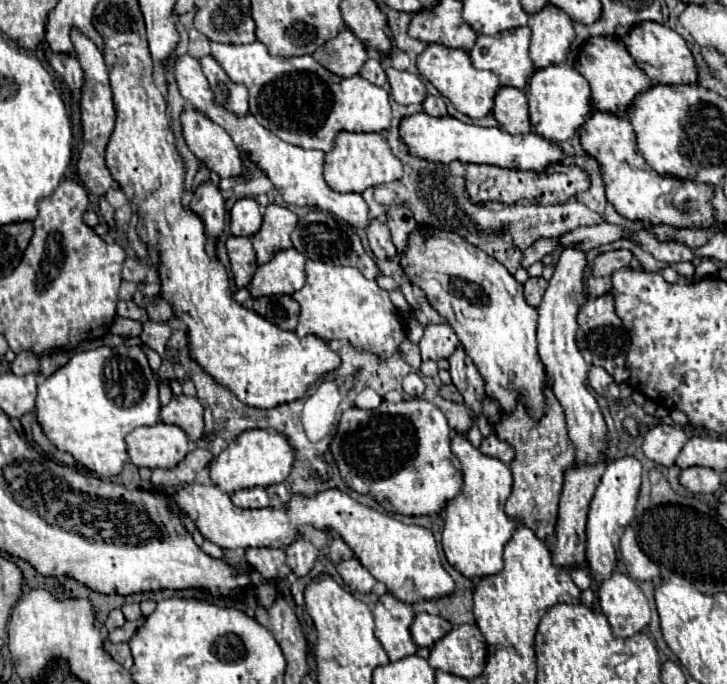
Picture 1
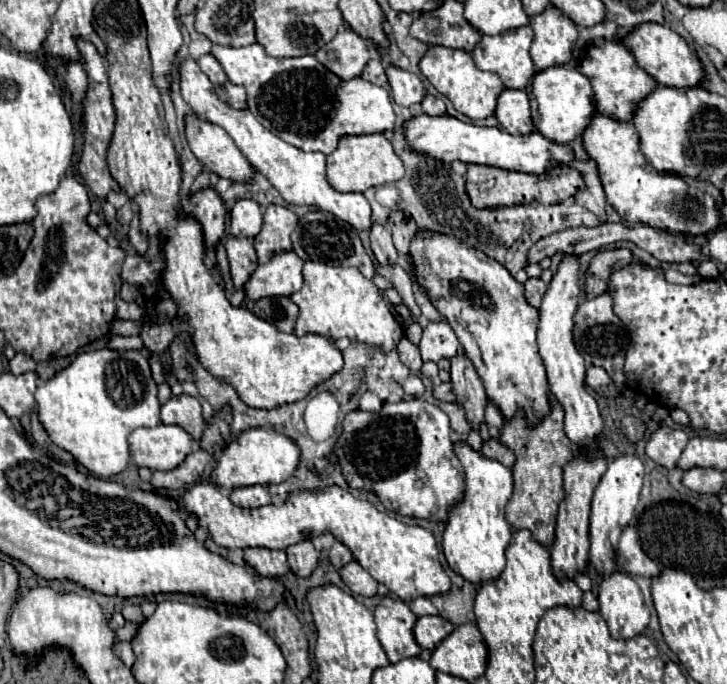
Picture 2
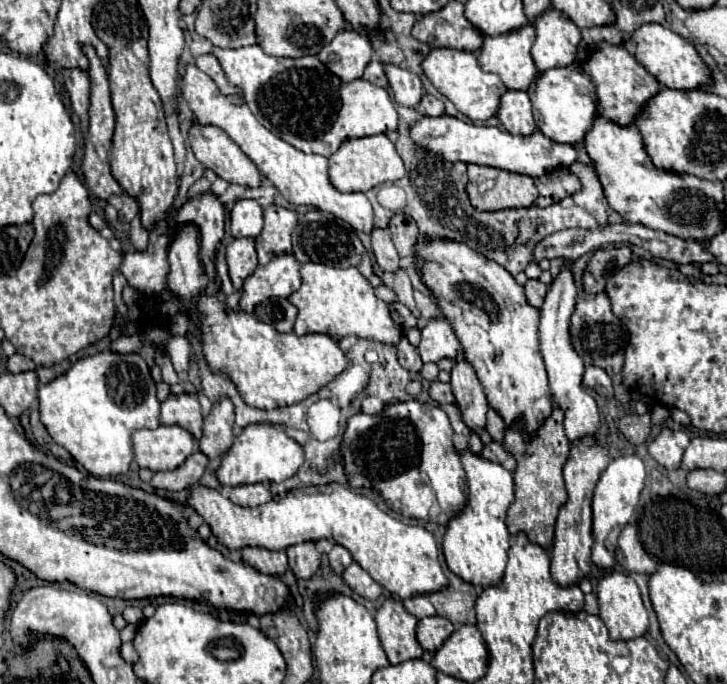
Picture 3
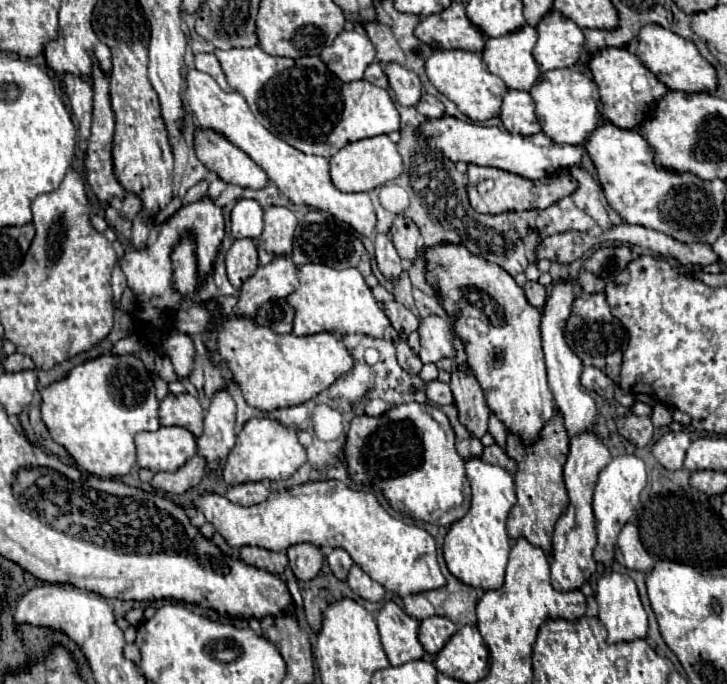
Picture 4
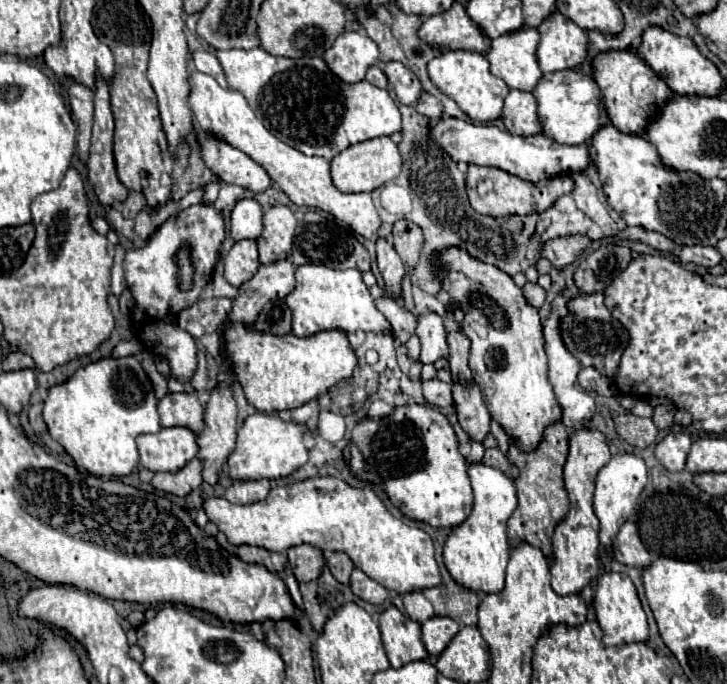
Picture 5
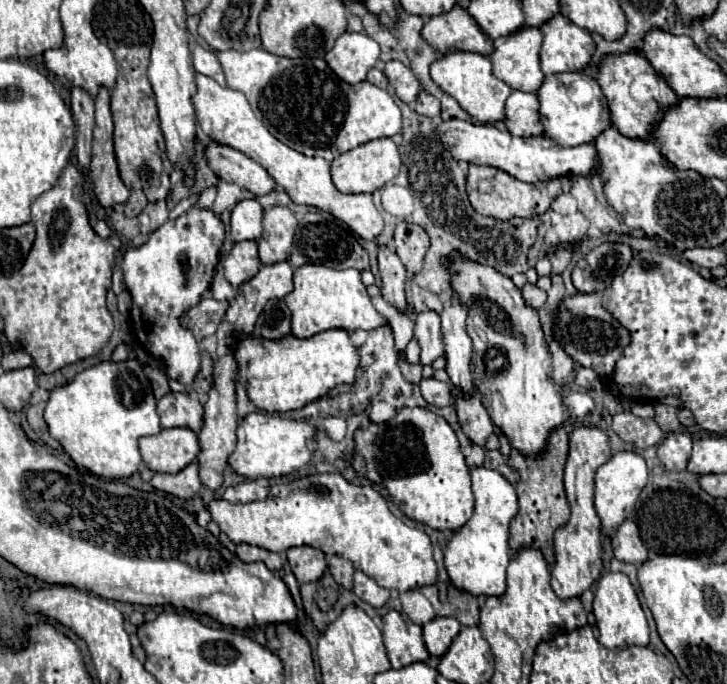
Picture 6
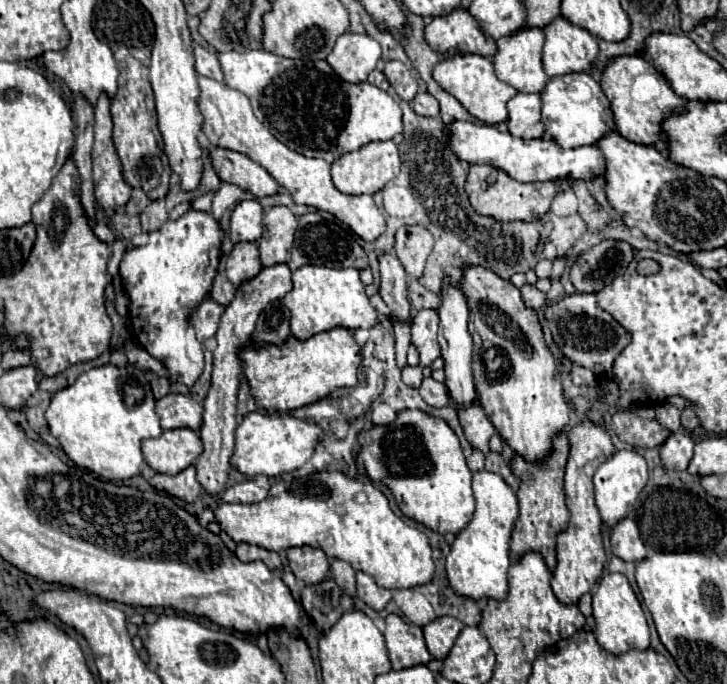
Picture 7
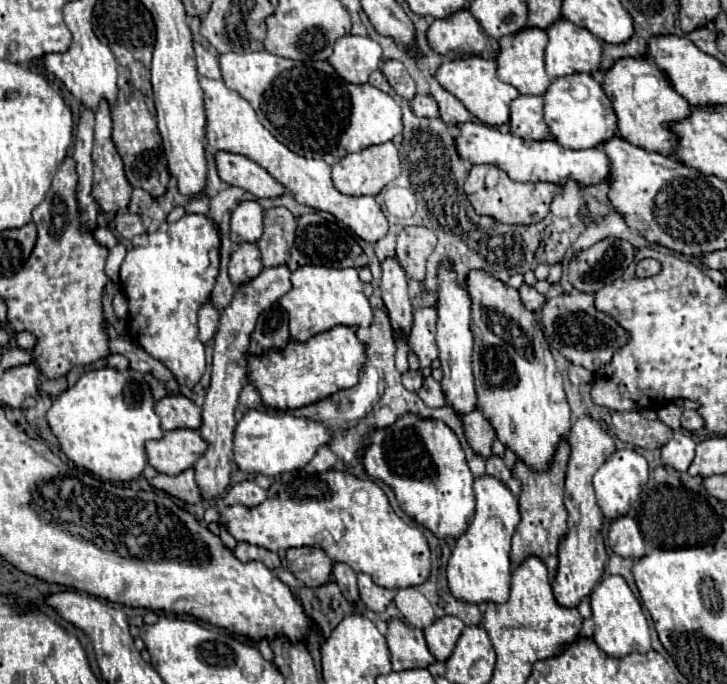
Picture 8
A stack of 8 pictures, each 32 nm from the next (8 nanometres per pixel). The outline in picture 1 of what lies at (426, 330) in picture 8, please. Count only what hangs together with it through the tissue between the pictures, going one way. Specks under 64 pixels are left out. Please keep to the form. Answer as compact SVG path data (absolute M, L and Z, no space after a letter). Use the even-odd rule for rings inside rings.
M430 324L430 326L426 326L426 332L420 340L422 360L448 358L456 350L458 344L460 342L448 324Z

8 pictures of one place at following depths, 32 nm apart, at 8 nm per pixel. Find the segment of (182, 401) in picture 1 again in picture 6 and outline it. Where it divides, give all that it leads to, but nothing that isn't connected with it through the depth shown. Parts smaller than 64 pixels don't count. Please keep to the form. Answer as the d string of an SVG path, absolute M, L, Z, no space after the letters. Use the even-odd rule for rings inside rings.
M166 394L158 400L158 416L162 428L184 426L196 434L203 426L203 405L194 394Z

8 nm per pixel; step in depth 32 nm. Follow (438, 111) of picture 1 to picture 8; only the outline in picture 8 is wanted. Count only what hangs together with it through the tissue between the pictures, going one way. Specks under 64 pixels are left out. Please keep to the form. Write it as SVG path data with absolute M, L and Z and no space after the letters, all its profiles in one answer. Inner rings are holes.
M416 94L410 102L412 112L416 116L426 116L426 118L434 118L438 116L438 104L430 94Z

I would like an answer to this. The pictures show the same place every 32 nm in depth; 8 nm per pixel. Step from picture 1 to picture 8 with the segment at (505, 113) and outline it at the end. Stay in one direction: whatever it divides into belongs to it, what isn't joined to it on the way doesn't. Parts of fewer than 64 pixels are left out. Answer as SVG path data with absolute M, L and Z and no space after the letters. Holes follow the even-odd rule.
M520 94L510 102L510 134L524 140L544 140L548 136L548 126L542 116L542 96Z

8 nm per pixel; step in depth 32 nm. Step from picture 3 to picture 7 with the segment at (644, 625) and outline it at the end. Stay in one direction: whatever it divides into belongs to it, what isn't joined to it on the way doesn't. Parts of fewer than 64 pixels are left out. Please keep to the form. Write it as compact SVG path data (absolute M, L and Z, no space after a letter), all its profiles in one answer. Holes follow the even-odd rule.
M604 574L594 588L594 620L596 620L596 640L608 652L620 654L632 648L646 650L650 646L648 622L642 612L642 606L624 574Z

